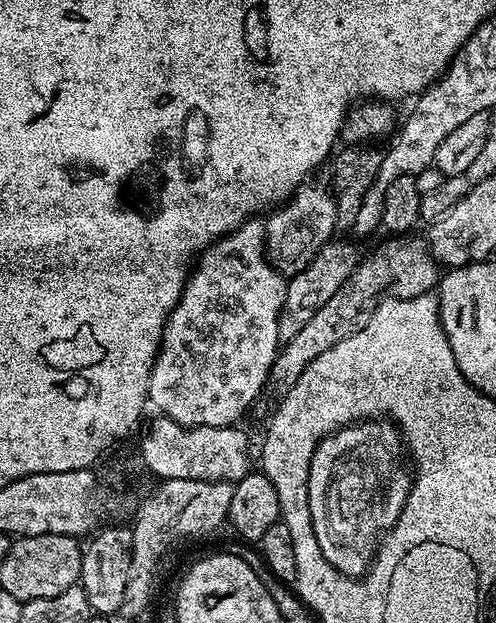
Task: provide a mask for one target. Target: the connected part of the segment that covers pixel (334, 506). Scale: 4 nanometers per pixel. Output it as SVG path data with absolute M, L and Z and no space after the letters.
M387 418L349 424L321 440L310 462L308 505L314 538L318 538L322 558L326 558L326 562L344 576L363 577L375 557L378 541L398 522L408 501L413 479L406 463L406 445L400 430Z

